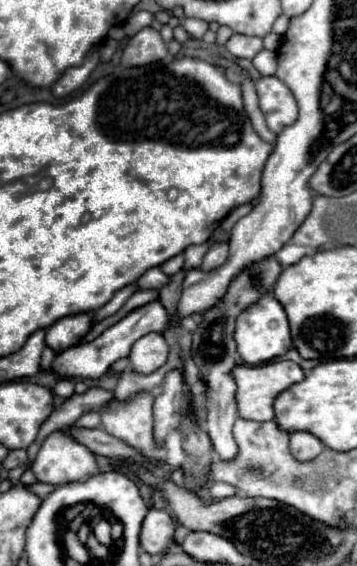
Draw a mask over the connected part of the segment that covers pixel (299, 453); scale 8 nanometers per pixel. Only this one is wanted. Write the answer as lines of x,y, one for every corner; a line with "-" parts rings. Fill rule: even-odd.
291,432
291,454
299,460
311,460
321,454
325,444
311,432

